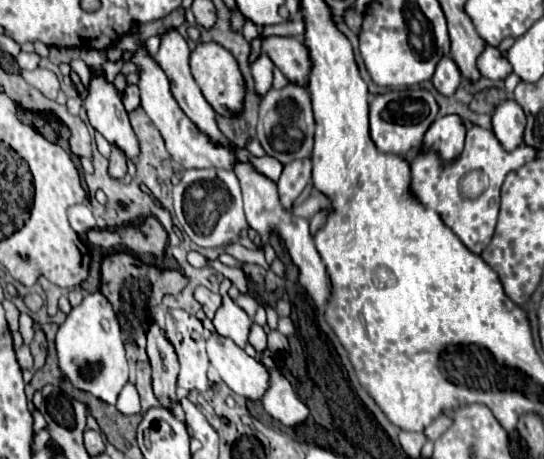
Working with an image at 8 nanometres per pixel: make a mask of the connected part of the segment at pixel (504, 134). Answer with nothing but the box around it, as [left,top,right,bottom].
[492,98,526,150]

